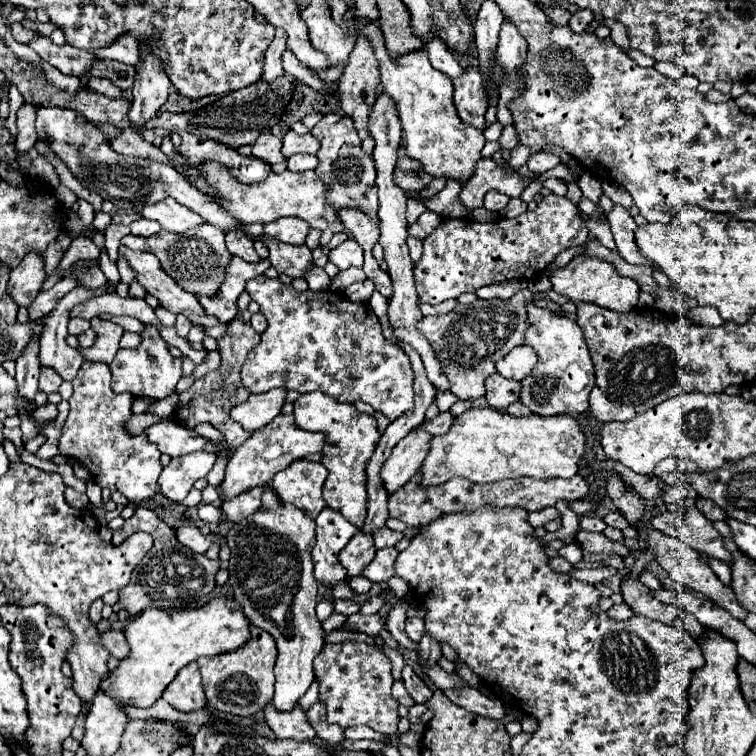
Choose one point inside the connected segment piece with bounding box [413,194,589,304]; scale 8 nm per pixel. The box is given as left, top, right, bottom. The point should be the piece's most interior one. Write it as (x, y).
(462, 255)

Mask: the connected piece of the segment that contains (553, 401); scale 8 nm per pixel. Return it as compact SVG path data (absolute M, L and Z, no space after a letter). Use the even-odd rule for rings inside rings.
M527 304L527 312L531 328L525 332L525 344L535 348L539 362L531 374L521 380L519 400L537 416L585 412L589 408L589 392L595 386L595 372L581 328L577 328L573 320L541 310L535 304Z

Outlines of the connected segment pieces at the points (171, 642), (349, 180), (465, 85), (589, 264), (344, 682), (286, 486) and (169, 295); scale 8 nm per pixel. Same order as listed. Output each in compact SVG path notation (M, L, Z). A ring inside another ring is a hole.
M227 596L213 598L201 608L179 610L173 614L149 608L135 616L125 628L131 654L119 662L107 680L101 682L101 690L127 706L147 708L161 698L163 690L189 662L195 662L201 656L217 656L241 648L251 636L249 626L247 616L241 612L241 604Z
M325 114L311 130L311 134L321 142L321 148L317 152L319 158L317 172L327 186L329 204L335 210L357 208L369 214L371 218L377 218L379 202L377 202L377 184L375 184L375 164L371 156L363 154L361 140L357 136L353 120L345 114Z
M467 66L461 80L453 80L455 88L455 108L463 122L483 130L485 124L485 94L481 88L481 72L477 66Z
M581 254L581 256L575 256L565 268L555 270L549 278L553 282L553 290L567 296L575 304L593 302L593 304L599 304L599 306L615 310L615 312L629 312L637 306L639 284L633 278L619 276L615 266L607 260L599 260L599 258Z
M363 642L325 644L321 654L313 660L313 672L319 682L319 700L325 704L331 724L341 728L369 726L381 734L397 732L399 704L391 696L391 660L381 648Z
M297 460L287 470L275 474L271 486L285 504L293 504L305 510L313 520L325 508L321 490L327 478L327 468L319 462Z
M125 246L119 248L119 256L125 256L129 260L139 284L145 286L145 290L153 294L163 308L175 314L181 314L183 310L193 310L195 314L205 316L197 298L185 292L169 274L165 274L157 256L153 256L151 252L133 252Z

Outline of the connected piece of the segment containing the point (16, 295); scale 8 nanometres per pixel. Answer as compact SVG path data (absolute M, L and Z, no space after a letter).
M29 252L29 256L25 256L25 260L11 270L7 290L19 306L29 306L41 292L45 278L47 274L43 256L39 252Z

